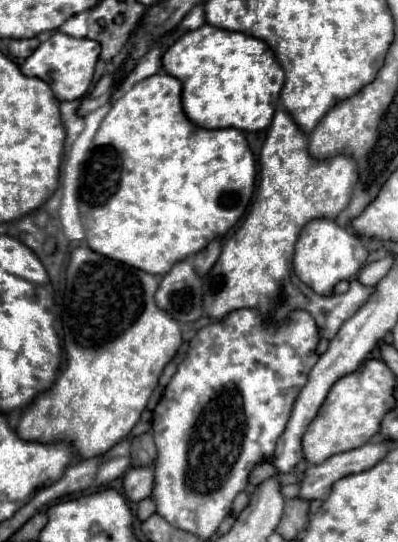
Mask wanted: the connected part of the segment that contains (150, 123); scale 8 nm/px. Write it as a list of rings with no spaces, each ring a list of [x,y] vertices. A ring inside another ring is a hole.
[[[154,74],[150,78],[140,80],[138,84],[134,84],[128,92],[120,94],[114,102],[112,108],[108,112],[108,116],[102,120],[94,142],[90,146],[88,158],[84,162],[84,168],[80,172],[80,196],[78,196],[78,206],[80,206],[80,218],[86,230],[86,242],[88,246],[108,258],[114,258],[118,262],[126,262],[128,266],[134,266],[138,270],[144,270],[148,274],[156,274],[162,276],[166,274],[166,270],[170,270],[170,266],[174,266],[180,260],[186,260],[188,256],[200,252],[208,242],[224,236],[244,214],[252,192],[254,192],[254,180],[256,180],[256,164],[254,164],[254,154],[252,154],[252,162],[250,162],[250,148],[248,142],[242,134],[242,130],[236,128],[220,128],[220,130],[206,130],[200,126],[194,126],[194,122],[190,122],[182,110],[182,82],[178,82],[178,78],[170,76],[170,74]]]

